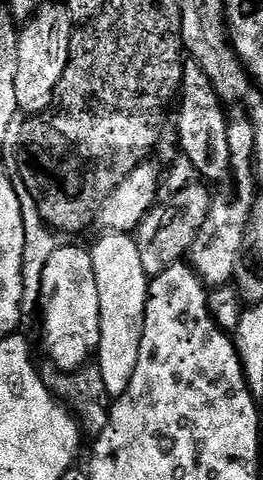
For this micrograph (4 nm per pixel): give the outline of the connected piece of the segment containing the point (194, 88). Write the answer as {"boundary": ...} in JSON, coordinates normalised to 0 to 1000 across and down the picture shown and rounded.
{"boundary":[[[730,125],[692,138],[692,173],[684,208],[673,213],[677,269],[669,267],[669,300],[688,325],[722,333],[722,344],[787,379],[844,377],[878,367],[875,317],[867,315],[867,235],[856,235],[852,213],[833,202],[821,181],[806,181],[806,165],[776,140]]]}

